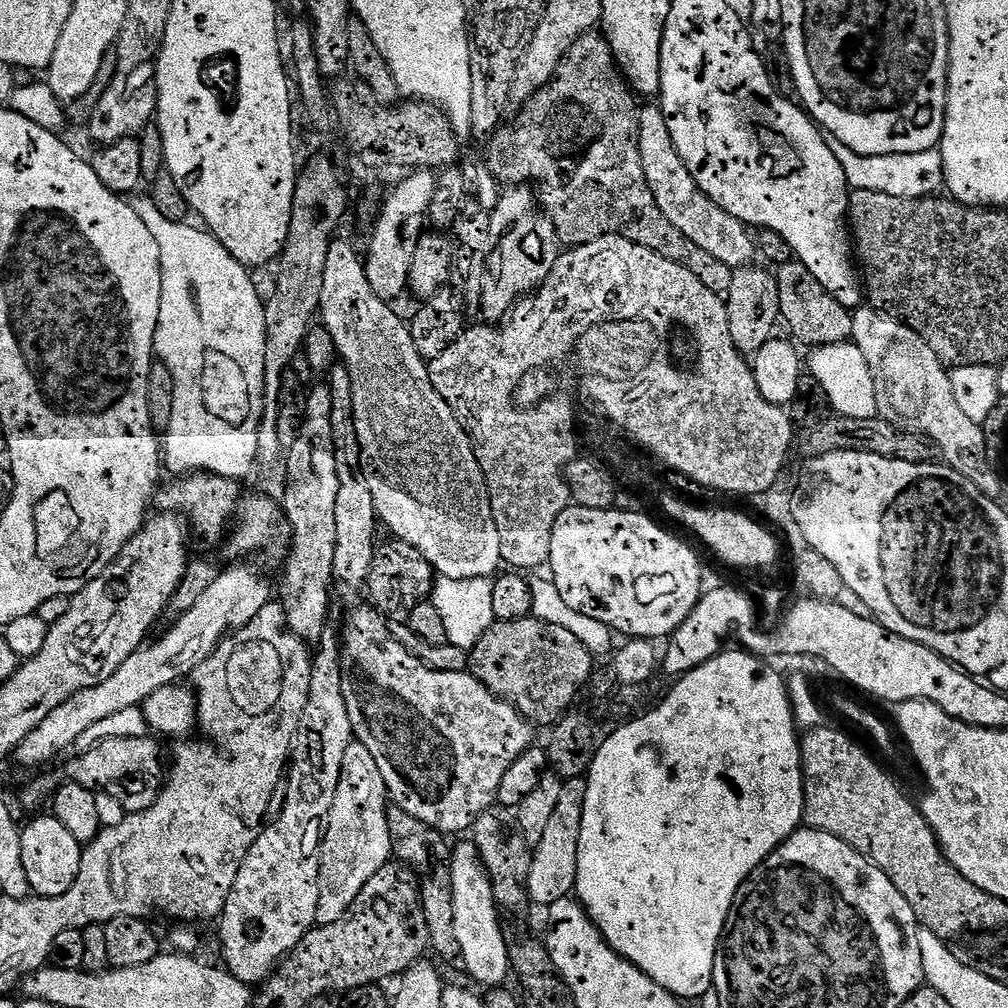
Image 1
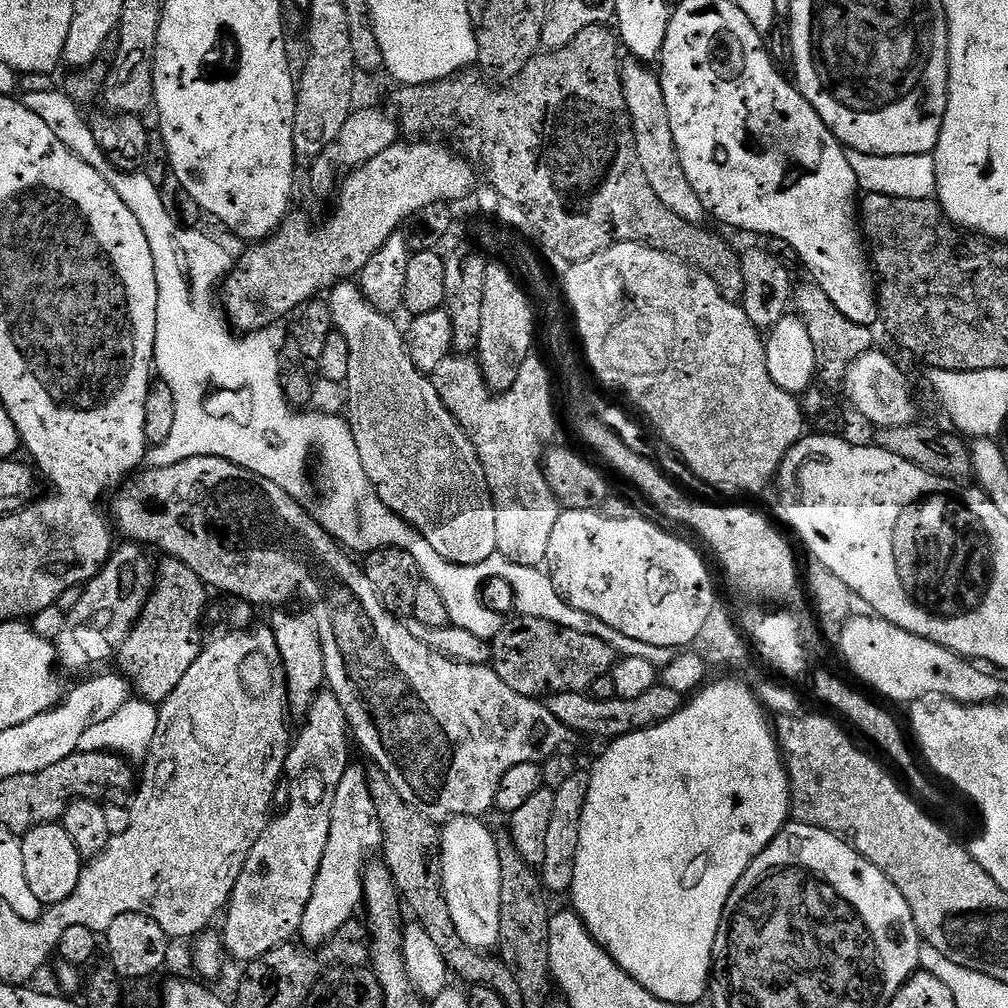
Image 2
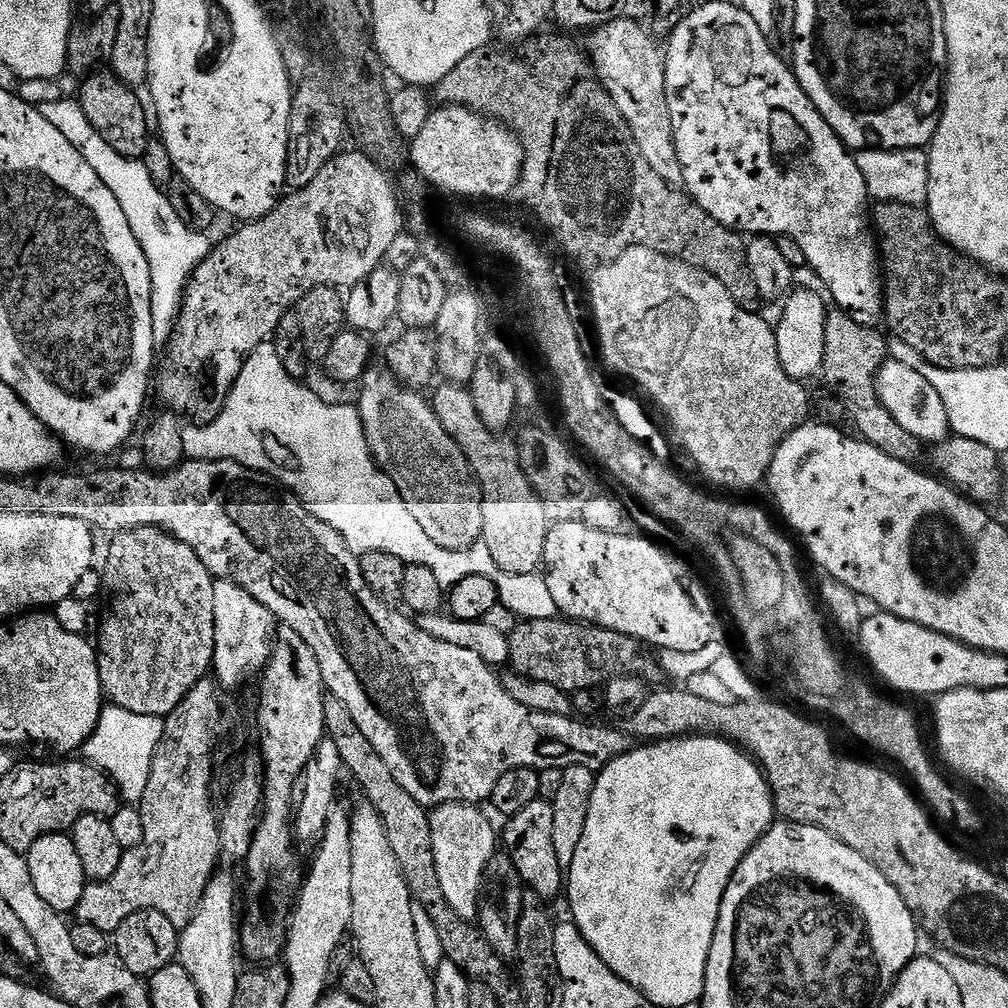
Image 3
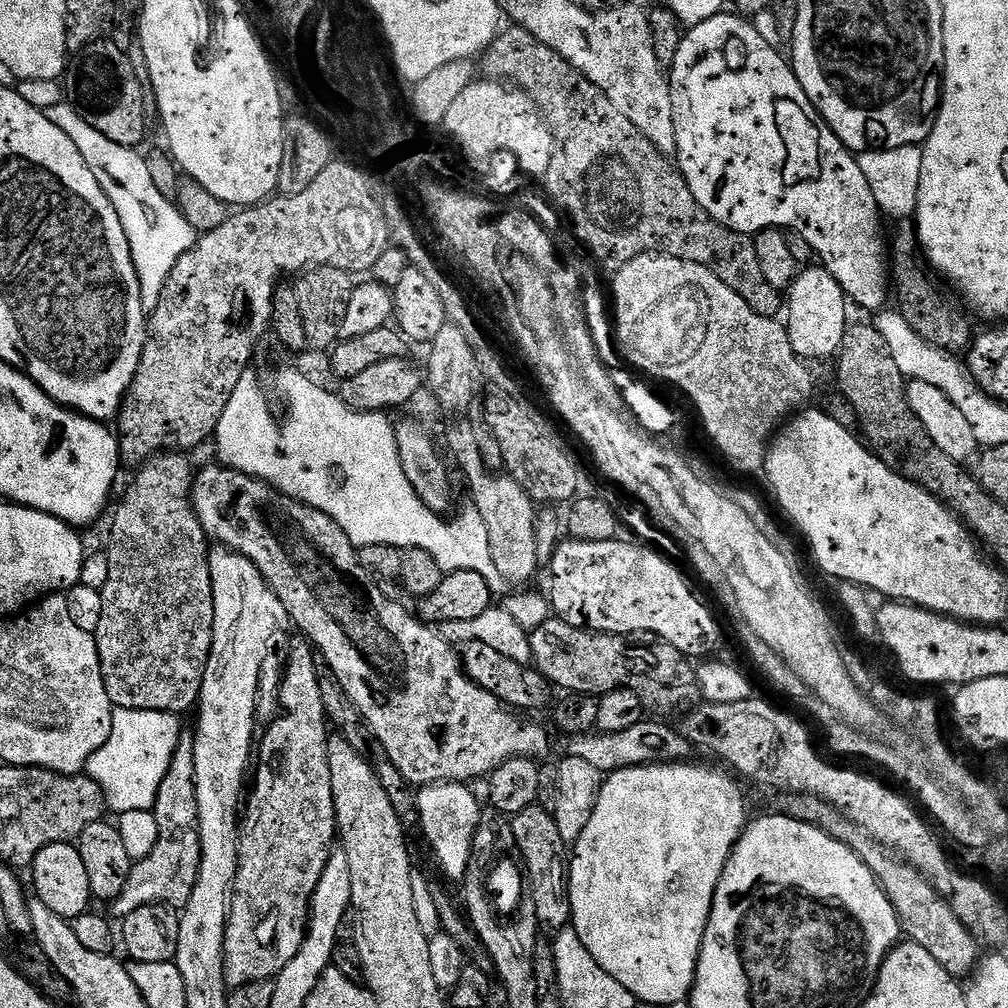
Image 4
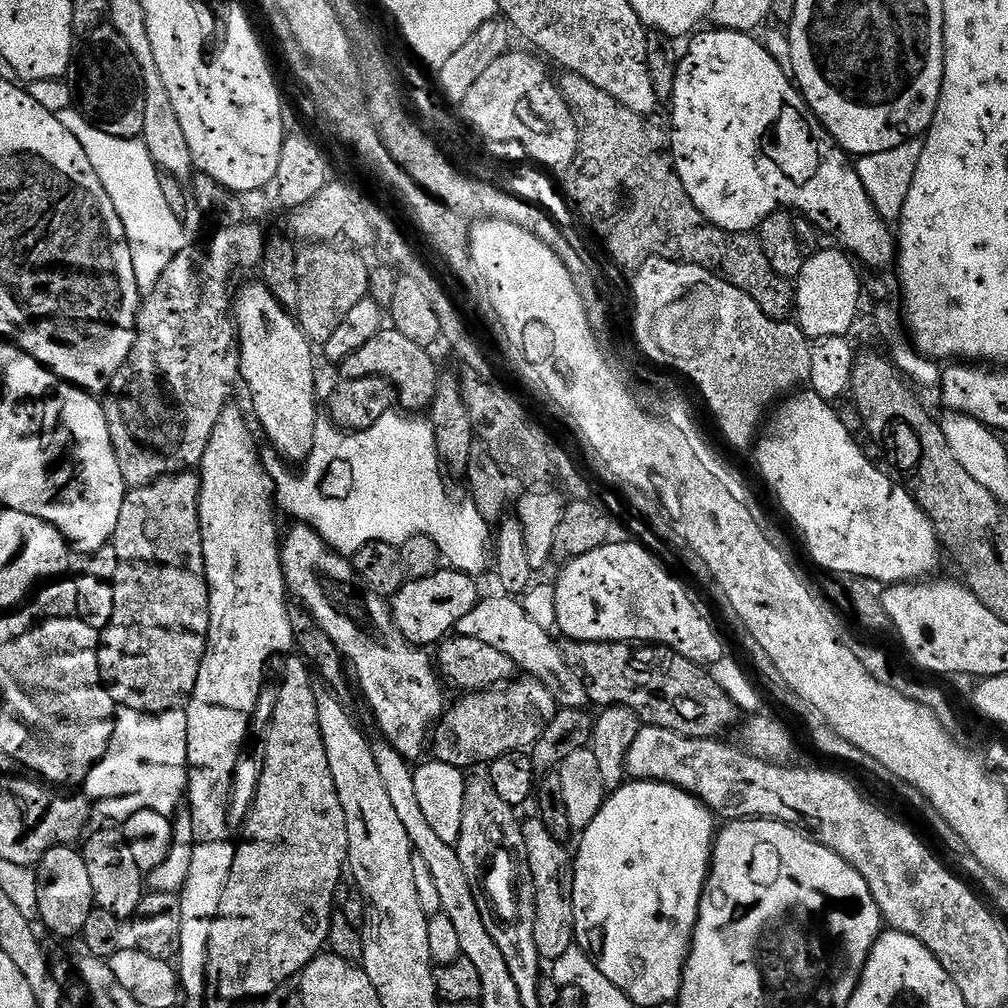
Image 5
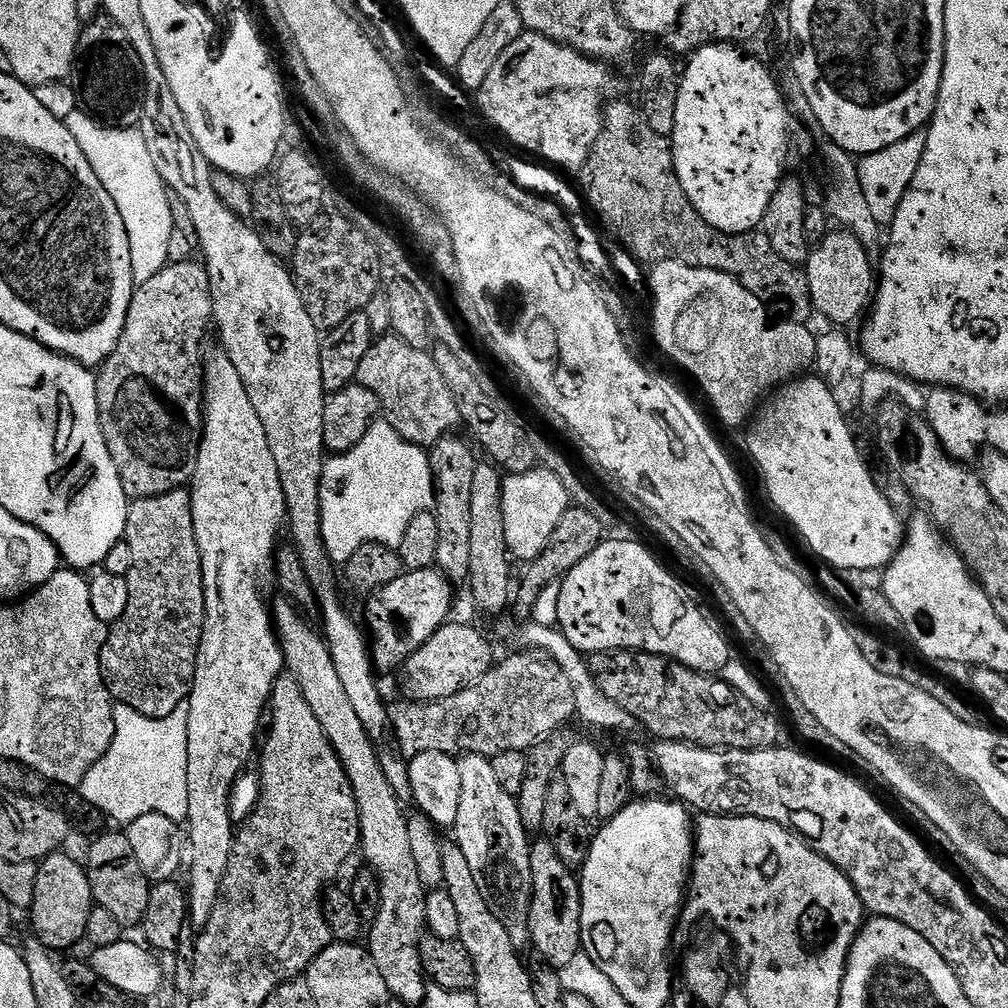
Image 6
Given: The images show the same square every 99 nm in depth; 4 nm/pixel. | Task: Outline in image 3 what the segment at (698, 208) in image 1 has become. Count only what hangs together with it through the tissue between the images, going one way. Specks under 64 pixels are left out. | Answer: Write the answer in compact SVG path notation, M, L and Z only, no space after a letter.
M621 18L602 24L591 33L587 55L592 61L595 79L610 94L614 106L626 118L642 158L650 162L650 170L662 178L662 182L673 186L684 183L682 162L678 162L674 126L670 122L670 106L666 98L666 74L664 73L665 53L656 43L657 37L636 20Z

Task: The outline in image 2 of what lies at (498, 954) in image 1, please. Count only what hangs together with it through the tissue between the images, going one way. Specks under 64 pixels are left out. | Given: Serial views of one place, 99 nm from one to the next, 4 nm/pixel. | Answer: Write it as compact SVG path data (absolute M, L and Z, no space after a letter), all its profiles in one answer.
M455 816L440 828L440 869L442 870L442 882L446 894L446 906L450 910L450 918L454 922L454 926L458 930L458 938L462 938L462 942L466 942L466 946L471 948L492 950L499 945L500 927L502 926L502 866L498 862L498 846L496 845L493 829L488 829L483 824L484 822L483 819L474 816Z

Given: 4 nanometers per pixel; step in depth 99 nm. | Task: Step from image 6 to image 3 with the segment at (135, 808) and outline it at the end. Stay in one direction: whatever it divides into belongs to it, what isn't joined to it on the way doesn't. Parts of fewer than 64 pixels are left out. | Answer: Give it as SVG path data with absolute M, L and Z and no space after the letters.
M115 706L105 707L94 734L82 749L87 763L96 765L115 782L121 797L129 805L139 805L146 794L146 782L150 782L150 770L154 766L154 754L164 733L164 720L159 716L143 716Z

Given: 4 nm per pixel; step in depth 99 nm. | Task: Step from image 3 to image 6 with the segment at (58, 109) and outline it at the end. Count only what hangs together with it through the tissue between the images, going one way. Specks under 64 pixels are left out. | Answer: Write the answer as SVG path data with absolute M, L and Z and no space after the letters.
M83 110L70 114L66 123L78 146L82 146L86 162L90 162L94 174L98 174L98 182L106 186L106 194L114 198L114 206L118 206L118 214L122 214L122 226L126 226L130 242L133 285L147 282L170 262L174 225L172 209L166 200L167 188L154 167L154 158L150 158L146 138L142 138L139 127L110 128Z

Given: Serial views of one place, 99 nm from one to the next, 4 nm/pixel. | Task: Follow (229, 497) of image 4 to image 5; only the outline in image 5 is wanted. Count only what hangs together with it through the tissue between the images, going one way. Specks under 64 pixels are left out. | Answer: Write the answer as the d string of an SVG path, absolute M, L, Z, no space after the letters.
M299 522L291 525L288 536L283 537L280 545L280 561L284 571L285 585L293 597L330 634L334 646L344 656L347 667L358 685L359 695L368 703L368 708L380 726L383 739L398 750L410 762L416 762L430 744L430 733L435 729L439 719L446 711L444 704L445 681L442 679L437 665L427 655L425 649L411 644L394 622L389 601L379 596L373 588L368 588L364 580L354 570L349 557L336 552L309 524Z

